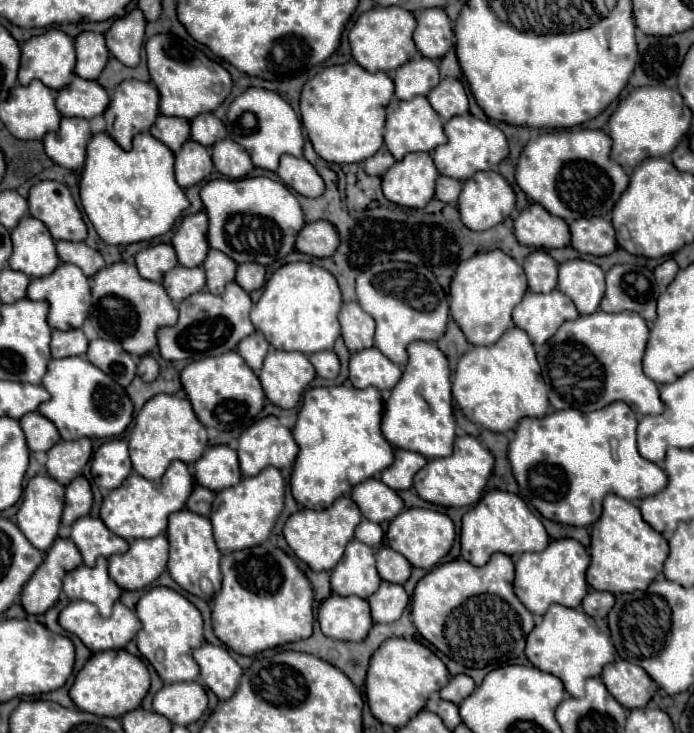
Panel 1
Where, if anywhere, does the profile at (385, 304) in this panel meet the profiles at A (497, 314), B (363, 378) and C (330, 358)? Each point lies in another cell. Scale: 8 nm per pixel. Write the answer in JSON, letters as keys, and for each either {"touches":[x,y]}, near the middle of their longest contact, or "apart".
{"A":{"touches":[448,305]},"B":{"touches":[389,358]},"C":"apart"}

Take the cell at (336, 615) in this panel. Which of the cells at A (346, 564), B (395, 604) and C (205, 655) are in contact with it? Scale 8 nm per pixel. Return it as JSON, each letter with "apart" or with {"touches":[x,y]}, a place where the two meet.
{"A":{"touches":[349,595]},"B":{"touches":[369,611]},"C":"apart"}

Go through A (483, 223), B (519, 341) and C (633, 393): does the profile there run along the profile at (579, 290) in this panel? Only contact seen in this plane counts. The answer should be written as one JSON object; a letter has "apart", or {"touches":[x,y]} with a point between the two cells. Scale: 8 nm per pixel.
{"A":"apart","B":"apart","C":{"touches":[588,313]}}

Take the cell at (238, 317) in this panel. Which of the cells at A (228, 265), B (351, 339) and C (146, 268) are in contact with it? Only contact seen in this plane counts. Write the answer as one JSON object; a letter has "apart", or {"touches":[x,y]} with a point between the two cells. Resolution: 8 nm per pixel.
{"A":{"touches":[218,294]},"B":"apart","C":"apart"}

